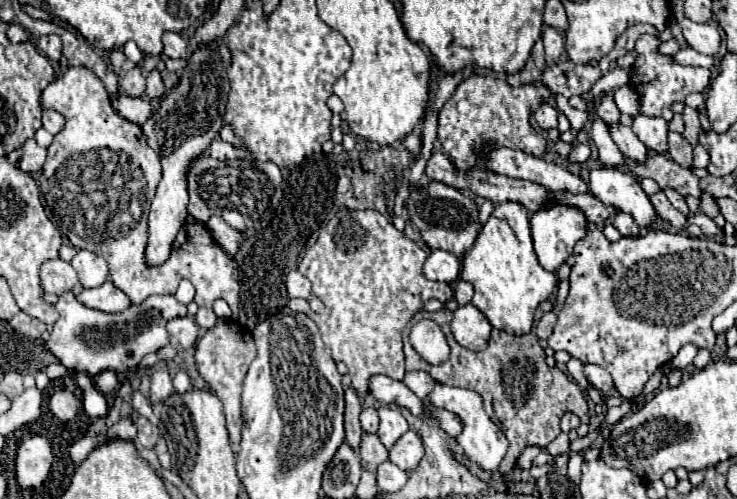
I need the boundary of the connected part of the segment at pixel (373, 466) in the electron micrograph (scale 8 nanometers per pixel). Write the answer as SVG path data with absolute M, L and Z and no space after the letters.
M363 434L361 440L361 466L369 472L375 472L379 464L389 460L387 448L381 444L377 434Z

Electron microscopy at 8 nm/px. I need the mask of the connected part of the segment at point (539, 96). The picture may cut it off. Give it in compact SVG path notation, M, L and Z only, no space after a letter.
M473 74L457 86L453 96L439 112L439 142L459 170L469 170L475 166L485 168L481 154L497 146L507 146L525 154L543 156L545 138L535 132L535 128L529 124L529 118L533 110L537 110L549 98L553 98L553 92L545 84L511 88L507 82L501 82L497 78L483 78Z

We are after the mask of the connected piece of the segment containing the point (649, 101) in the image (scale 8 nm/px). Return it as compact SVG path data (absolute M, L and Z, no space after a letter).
M645 34L637 40L637 44L633 48L633 54L637 56L637 60L633 64L631 86L641 96L641 114L661 116L669 122L673 118L671 104L679 102L679 100L685 100L685 96L689 92L703 92L703 88L709 86L711 70L709 68L695 68L695 66L679 66L669 56L661 56L657 52L659 44L661 42L651 34Z

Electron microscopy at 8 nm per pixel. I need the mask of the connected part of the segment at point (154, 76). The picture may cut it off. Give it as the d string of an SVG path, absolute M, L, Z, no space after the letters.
M157 68L147 74L147 90L145 90L145 94L149 98L153 98L153 100L157 100L157 98L161 98L165 94L165 86L163 86L163 80L161 80L161 74L159 74Z

